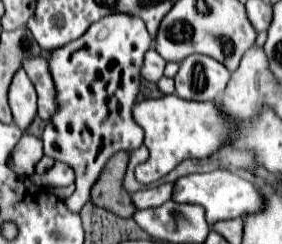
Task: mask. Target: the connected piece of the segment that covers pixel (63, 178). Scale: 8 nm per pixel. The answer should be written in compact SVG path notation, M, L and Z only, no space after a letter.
M55 161L55 165L47 173L43 175L34 173L30 175L30 178L36 185L43 187L45 187L45 183L53 185L53 187L67 187L75 181L71 167L67 167L65 163L59 163L59 161Z

